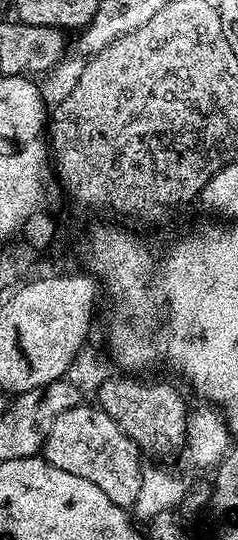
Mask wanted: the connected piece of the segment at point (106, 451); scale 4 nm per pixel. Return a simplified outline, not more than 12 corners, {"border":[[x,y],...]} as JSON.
{"border":[[97,406],[58,416],[41,456],[131,510],[139,448]]}

